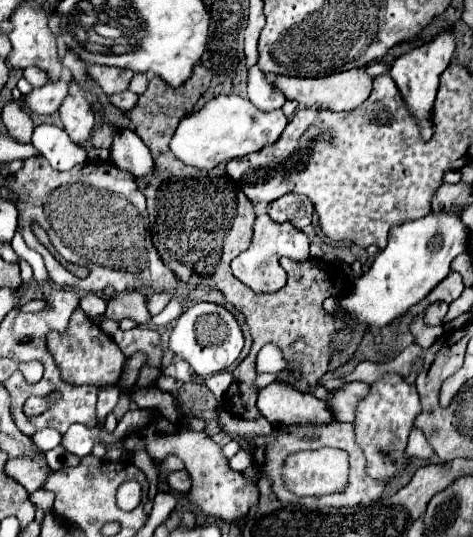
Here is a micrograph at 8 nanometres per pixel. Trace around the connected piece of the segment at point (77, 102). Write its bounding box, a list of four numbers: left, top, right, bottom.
[58,80,94,144]

